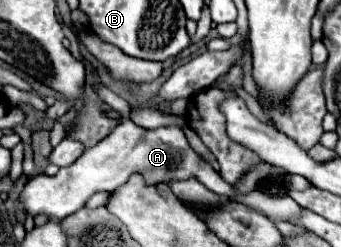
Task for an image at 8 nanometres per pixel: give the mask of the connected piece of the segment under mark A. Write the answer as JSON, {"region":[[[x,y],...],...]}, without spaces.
{"region":[[[128,118],[122,120],[120,126],[116,126],[102,142],[98,142],[94,148],[88,148],[72,166],[60,168],[56,176],[34,176],[22,192],[22,206],[26,212],[30,212],[32,216],[36,216],[38,212],[44,212],[46,216],[54,218],[54,220],[62,220],[68,214],[78,212],[84,202],[102,190],[116,190],[118,186],[122,186],[132,174],[142,174],[144,182],[148,186],[152,184],[170,184],[170,182],[178,182],[178,180],[188,180],[188,178],[196,178],[198,182],[202,182],[208,190],[212,190],[218,196],[242,202],[254,210],[260,210],[262,214],[266,214],[272,220],[290,220],[290,218],[298,218],[302,208],[290,198],[290,196],[266,196],[262,192],[250,192],[250,194],[240,194],[236,192],[230,184],[226,184],[220,174],[216,174],[216,170],[202,160],[186,142],[186,136],[182,132],[182,128],[178,126],[162,126],[156,130],[144,130],[140,126],[136,126],[134,122],[130,122]]]}

